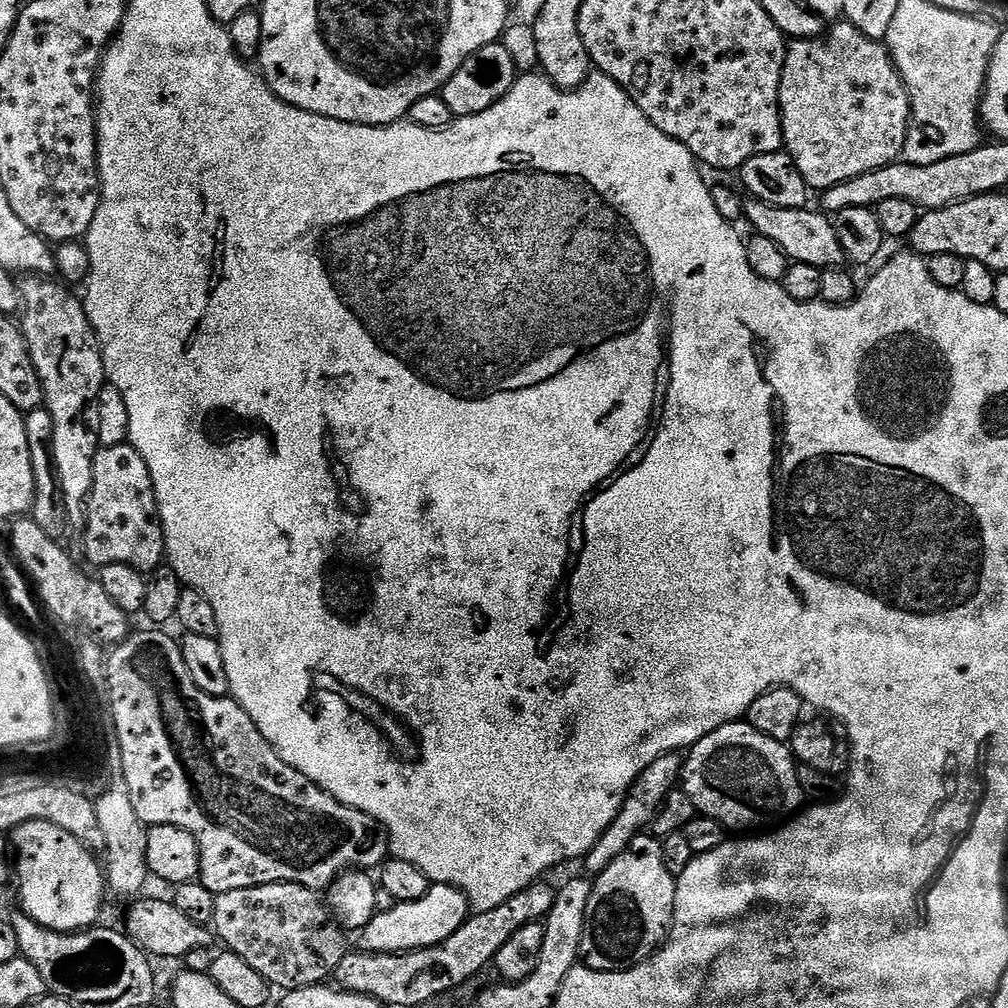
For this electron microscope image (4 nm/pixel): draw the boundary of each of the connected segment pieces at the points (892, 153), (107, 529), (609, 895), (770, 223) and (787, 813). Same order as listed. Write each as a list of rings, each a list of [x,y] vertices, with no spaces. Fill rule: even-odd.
[[[839,23],[833,28],[831,25],[826,34],[819,38],[792,40],[784,53],[782,82],[780,83],[780,117],[784,131],[784,148],[794,158],[794,166],[798,166],[798,174],[802,174],[802,178],[806,178],[809,189],[812,190],[833,188],[842,182],[850,182],[850,178],[858,178],[858,174],[870,174],[870,170],[878,170],[887,164],[897,163],[904,154],[904,143],[908,137],[908,120],[912,117],[912,100],[908,97],[904,80],[901,78],[891,54],[888,53],[887,47],[881,41],[866,38],[866,34],[862,34],[862,30],[858,30],[852,24]]]
[[[128,442],[109,448],[101,447],[92,460],[92,469],[92,490],[86,500],[88,529],[84,532],[84,552],[88,555],[89,562],[95,566],[122,562],[139,568],[145,574],[161,567],[166,560],[164,527],[160,524],[156,507],[151,470],[142,454]]]
[[[651,834],[634,837],[628,849],[618,854],[618,858],[614,858],[614,862],[595,877],[590,902],[586,906],[586,926],[580,947],[582,964],[596,971],[620,972],[630,970],[644,960],[651,960],[672,928],[675,897],[676,877],[666,870],[666,862],[662,862],[661,841]]]
[[[751,198],[743,201],[743,219],[752,223],[752,232],[778,242],[789,261],[821,270],[841,267],[846,260],[842,242],[834,234],[831,219],[823,211],[807,208],[772,208],[766,202]]]
[[[747,722],[727,724],[692,745],[682,764],[682,791],[690,794],[697,813],[716,820],[726,830],[744,834],[747,828],[768,830],[783,825],[805,807],[806,797],[800,785],[798,761],[785,741],[775,740],[750,726]]]

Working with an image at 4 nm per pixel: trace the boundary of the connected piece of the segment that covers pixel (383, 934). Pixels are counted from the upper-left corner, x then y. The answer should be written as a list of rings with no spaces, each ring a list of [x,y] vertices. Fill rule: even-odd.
[[[432,884],[426,898],[418,898],[418,902],[397,903],[394,910],[376,912],[373,919],[359,933],[359,947],[366,952],[413,952],[415,948],[434,946],[458,926],[462,926],[470,915],[467,896],[448,884]]]

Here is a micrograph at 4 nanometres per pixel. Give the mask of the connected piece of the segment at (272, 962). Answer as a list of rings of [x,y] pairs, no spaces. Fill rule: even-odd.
[[[263,884],[262,886],[254,886],[246,890],[230,890],[229,892],[221,892],[216,896],[214,902],[214,914],[210,923],[211,931],[214,933],[215,939],[224,943],[223,947],[227,951],[238,954],[238,958],[242,958],[246,962],[246,966],[254,966],[254,970],[258,970],[258,974],[262,974],[262,978],[268,980],[269,985],[276,990],[291,990],[294,988],[308,988],[311,984],[324,984],[325,981],[335,973],[338,962],[342,962],[342,958],[350,951],[346,932],[336,924],[335,919],[329,912],[327,903],[322,899],[319,891],[307,888],[301,884]]]

